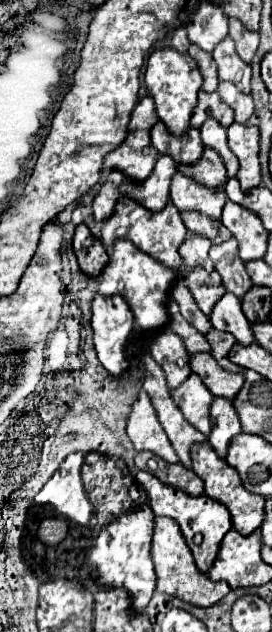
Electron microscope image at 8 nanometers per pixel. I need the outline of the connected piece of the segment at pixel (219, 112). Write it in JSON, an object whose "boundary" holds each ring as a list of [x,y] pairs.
{"boundary":[[[200,90],[198,94],[198,104],[194,108],[194,114],[192,114],[192,120],[190,120],[190,126],[192,128],[200,128],[202,122],[206,122],[208,118],[216,118],[220,122],[222,128],[228,128],[232,122],[234,122],[234,112],[228,104],[224,104],[216,92],[212,94],[206,94]]]}

